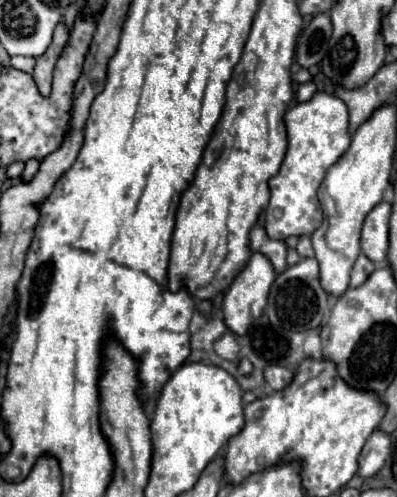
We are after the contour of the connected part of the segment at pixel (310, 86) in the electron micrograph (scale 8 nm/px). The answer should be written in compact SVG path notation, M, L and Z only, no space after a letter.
M315 82L299 84L299 86L297 86L297 92L295 92L297 102L305 102L305 100L309 100L313 94L315 94Z

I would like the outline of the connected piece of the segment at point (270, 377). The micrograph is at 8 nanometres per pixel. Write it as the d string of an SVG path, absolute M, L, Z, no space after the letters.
M269 364L265 366L263 370L265 374L265 382L273 388L273 390L281 390L289 384L289 380L293 380L293 372L287 370L285 366L279 366L279 364Z

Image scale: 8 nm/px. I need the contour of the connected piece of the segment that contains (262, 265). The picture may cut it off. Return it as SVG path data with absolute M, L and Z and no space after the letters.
M253 252L245 270L239 272L223 298L223 316L231 332L245 332L245 328L261 316L275 278L277 272L273 264L269 264L261 252Z

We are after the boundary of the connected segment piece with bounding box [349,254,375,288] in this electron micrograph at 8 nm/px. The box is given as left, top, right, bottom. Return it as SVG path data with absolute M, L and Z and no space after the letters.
M359 254L359 258L355 260L355 264L353 264L353 270L351 270L351 288L355 288L355 286L361 286L367 278L369 278L369 274L375 270L375 264L365 256L365 254Z

